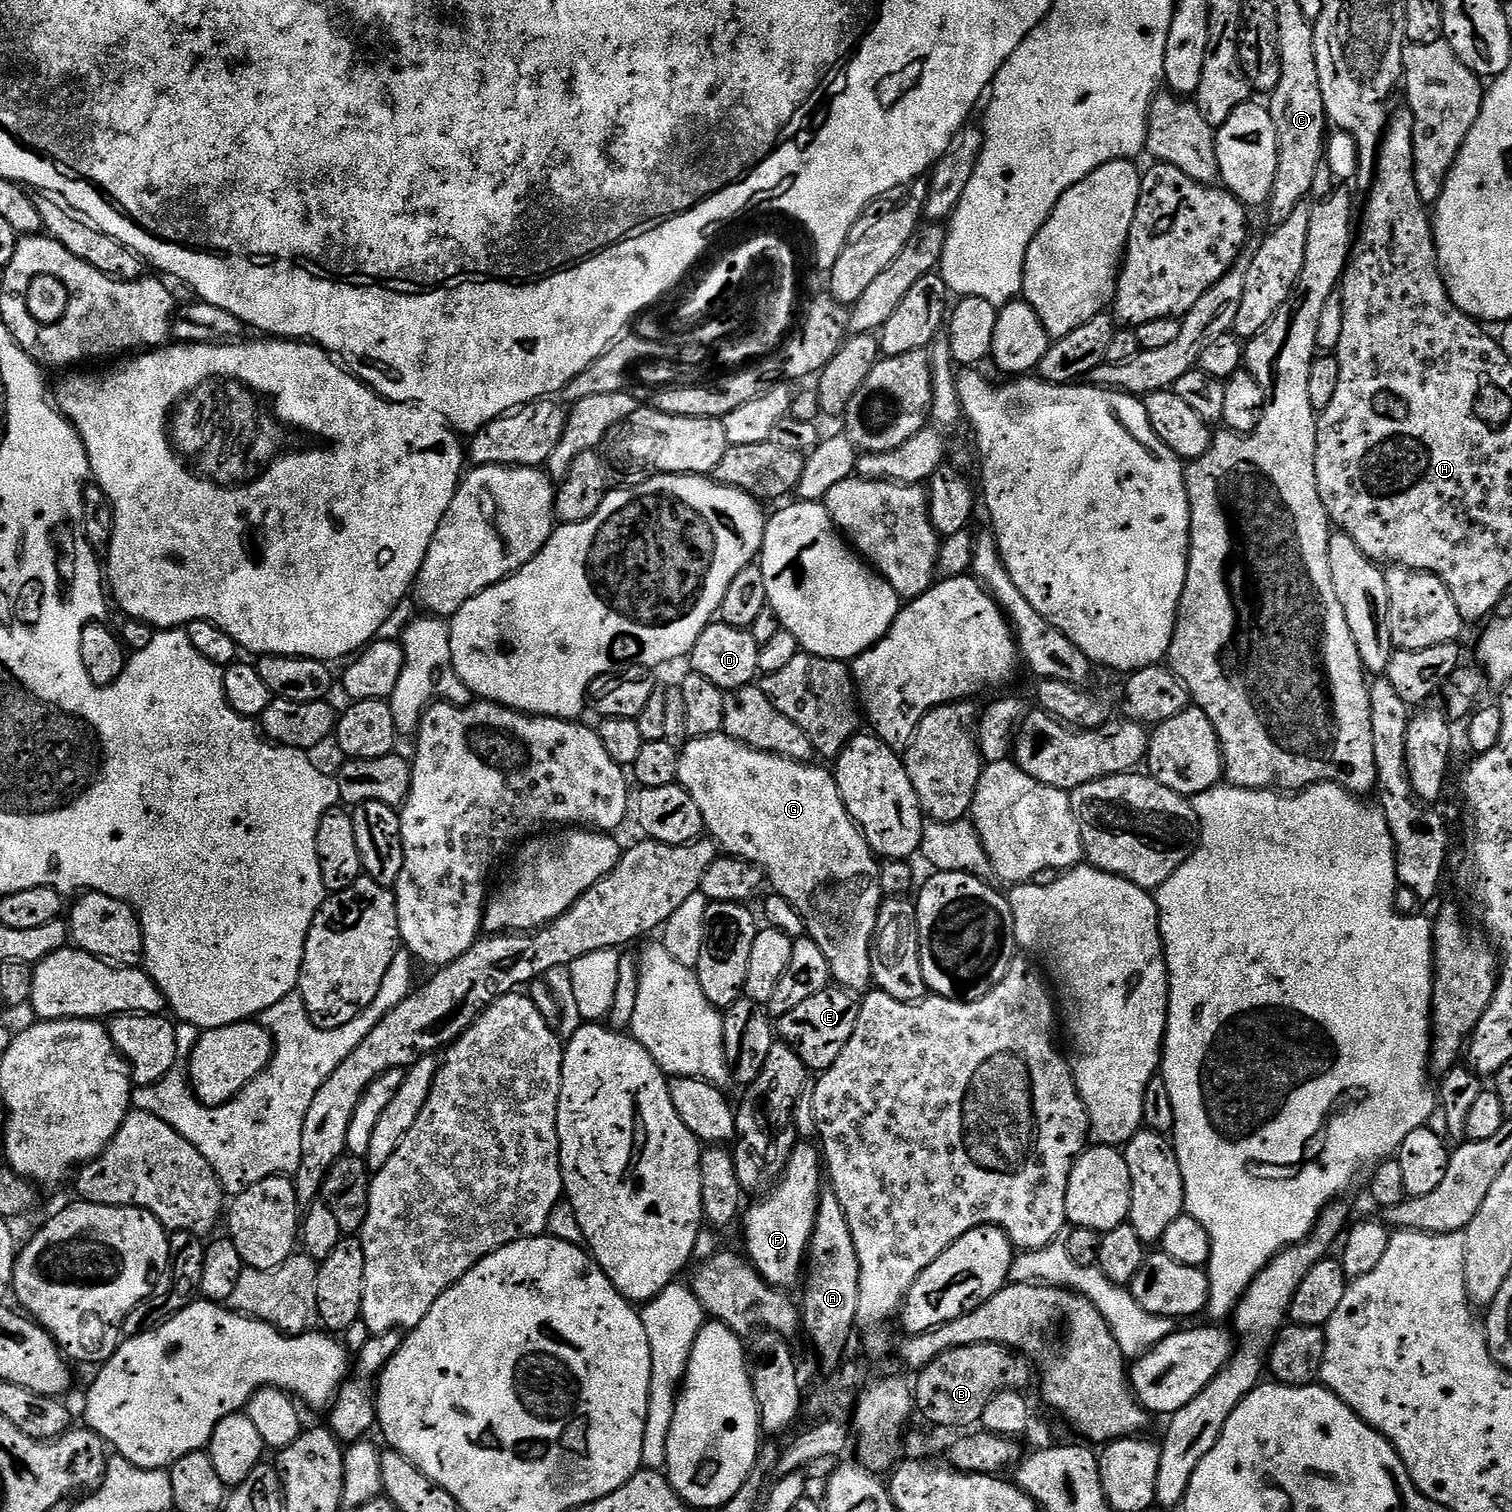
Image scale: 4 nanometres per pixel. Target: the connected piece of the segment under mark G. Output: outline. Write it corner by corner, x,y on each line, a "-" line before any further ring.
723,732
713,736
698,736
689,739
688,744
680,749
680,761
678,762
678,783
681,788
686,789
690,798
694,798
694,803
698,810
702,810
702,818
707,835
715,840
717,845
727,855
739,856
742,860
748,860
761,869
766,877
767,883
772,884
771,891
777,896
786,898
798,914
802,914
806,935
818,946
822,946
822,954
830,962
832,979
839,987
849,990
867,989
873,983
872,979
872,950
874,947
874,937
876,927
880,921
880,905
882,903
882,893
880,890
880,864
878,857
873,852
871,846
866,842
866,838
860,833
860,827
853,822
846,806
842,802
842,794
836,785
836,777
831,771
824,768
815,768
815,763
790,760
786,756
777,756
774,752
760,752
757,748
747,748
742,742
734,738
725,736

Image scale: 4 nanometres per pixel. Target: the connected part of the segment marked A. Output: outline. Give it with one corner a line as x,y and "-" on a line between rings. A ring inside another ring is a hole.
828,1190
820,1197
818,1214
806,1257
808,1293
802,1300
802,1324
806,1336
816,1343
824,1364
831,1370
839,1369
845,1359
844,1351
852,1340
852,1327
858,1323
858,1254
854,1250
854,1238
850,1236
850,1222
846,1222
846,1210
838,1202
835,1192

